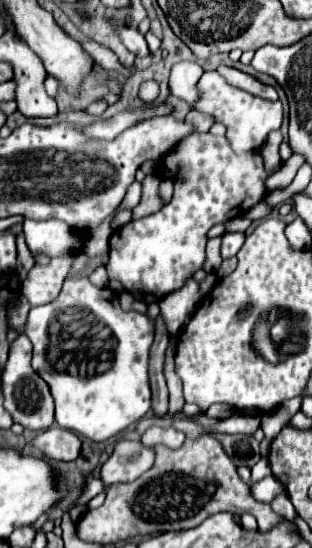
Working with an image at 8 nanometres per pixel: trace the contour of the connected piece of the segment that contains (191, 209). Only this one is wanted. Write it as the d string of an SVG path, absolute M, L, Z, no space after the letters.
M197 133L197 135L185 137L175 149L171 149L157 163L155 169L159 177L185 177L185 181L173 183L175 193L167 207L143 219L131 221L119 227L117 231L113 231L111 241L109 241L109 261L107 263L109 279L117 279L125 287L125 291L133 293L139 301L145 301L145 303L157 303L157 299L181 289L181 285L185 285L185 281L191 279L193 273L203 267L207 231L213 225L223 223L233 215L235 217L243 215L253 205L257 205L267 193L265 179L273 175L275 171L279 171L279 167L275 167L273 171L267 171L263 165L263 157L257 153L237 155L233 147L229 145L227 137L215 137L211 133Z

